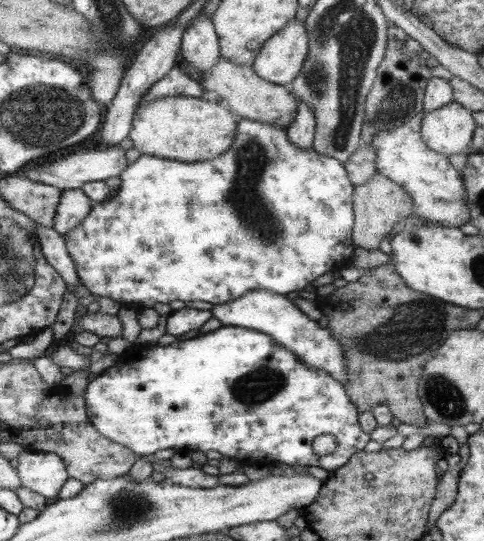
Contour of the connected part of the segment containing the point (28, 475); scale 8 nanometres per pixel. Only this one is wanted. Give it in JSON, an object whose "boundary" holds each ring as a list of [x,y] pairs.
{"boundary":[[[26,448],[17,457],[17,466],[23,486],[55,500],[70,477],[65,460],[50,451],[35,451]]]}

